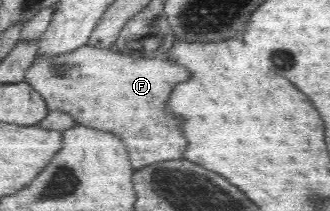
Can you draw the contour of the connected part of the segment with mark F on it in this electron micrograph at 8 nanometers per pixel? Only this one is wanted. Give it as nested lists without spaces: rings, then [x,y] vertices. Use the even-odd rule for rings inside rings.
[[[87,44],[66,54],[48,58],[36,56],[26,71],[24,81],[43,96],[50,111],[68,113],[79,125],[117,134],[125,144],[130,165],[135,171],[162,161],[184,159],[187,139],[181,137],[181,121],[161,107],[171,95],[173,85],[189,77],[191,73],[187,69],[165,59],[135,59],[110,48],[103,49]]]

